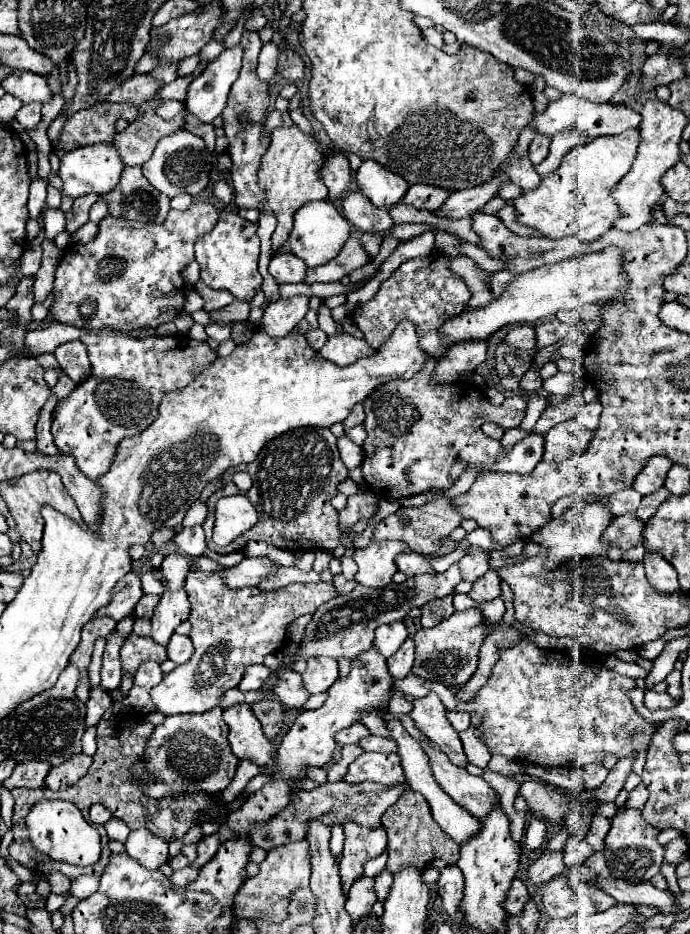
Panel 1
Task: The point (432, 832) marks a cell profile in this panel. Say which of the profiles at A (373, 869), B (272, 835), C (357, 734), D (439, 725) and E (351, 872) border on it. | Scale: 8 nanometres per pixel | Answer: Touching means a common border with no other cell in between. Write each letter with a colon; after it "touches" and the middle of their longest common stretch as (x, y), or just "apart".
A: touches (387, 858)
B: touches (391, 804)
C: apart
D: apart
E: touches (386, 836)

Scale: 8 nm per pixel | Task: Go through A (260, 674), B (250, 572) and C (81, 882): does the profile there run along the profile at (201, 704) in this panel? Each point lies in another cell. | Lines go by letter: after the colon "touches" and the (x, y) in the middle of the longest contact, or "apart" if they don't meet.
A: touches (244, 671)
B: touches (231, 588)
C: apart

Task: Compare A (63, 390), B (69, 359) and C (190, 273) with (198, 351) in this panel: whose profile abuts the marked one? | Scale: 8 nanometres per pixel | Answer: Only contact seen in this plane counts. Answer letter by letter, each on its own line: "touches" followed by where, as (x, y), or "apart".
A: touches (68, 395)
B: touches (88, 360)
C: apart

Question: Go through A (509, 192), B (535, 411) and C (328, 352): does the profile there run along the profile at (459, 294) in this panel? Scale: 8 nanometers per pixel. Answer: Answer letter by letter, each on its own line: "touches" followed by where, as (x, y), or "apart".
A: apart
B: apart
C: touches (368, 343)

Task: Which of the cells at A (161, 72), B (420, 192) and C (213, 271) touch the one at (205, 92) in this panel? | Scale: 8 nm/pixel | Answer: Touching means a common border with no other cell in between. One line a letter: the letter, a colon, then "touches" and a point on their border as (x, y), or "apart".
A: apart
B: apart
C: apart

